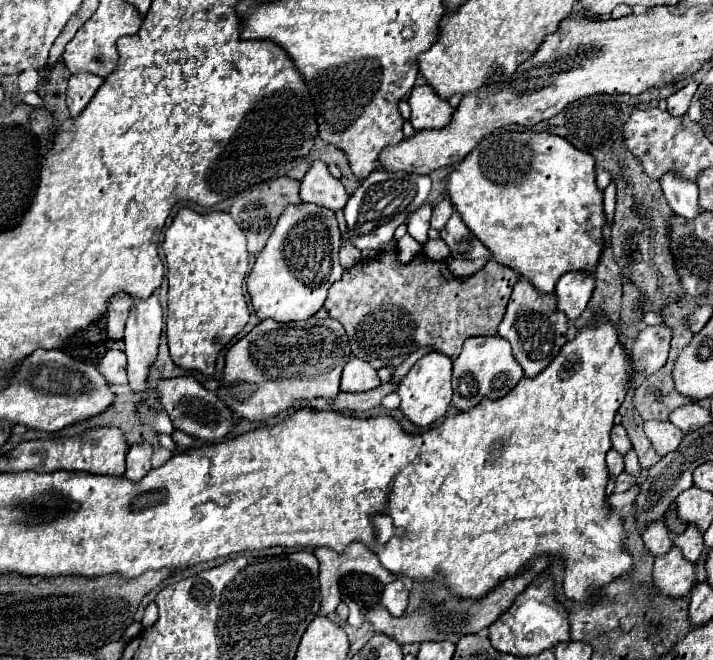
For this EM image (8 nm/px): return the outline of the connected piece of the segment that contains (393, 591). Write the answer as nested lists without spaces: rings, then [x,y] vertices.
[[[394,580],[394,582],[390,582],[384,588],[384,592],[382,592],[382,604],[386,606],[386,610],[392,616],[404,614],[406,606],[408,606],[408,592],[406,592],[406,588],[404,588],[404,584],[400,580]]]

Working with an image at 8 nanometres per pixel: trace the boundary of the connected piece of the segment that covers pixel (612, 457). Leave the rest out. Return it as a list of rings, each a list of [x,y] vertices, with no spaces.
[[[612,448],[608,454],[606,454],[606,464],[608,464],[608,470],[612,476],[618,476],[622,470],[624,470],[624,456],[622,454],[616,454],[616,450]]]

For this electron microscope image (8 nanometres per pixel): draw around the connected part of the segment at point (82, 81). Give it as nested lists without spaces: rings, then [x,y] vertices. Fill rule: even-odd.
[[[76,74],[76,76],[70,76],[68,80],[68,92],[66,92],[66,104],[68,104],[68,110],[70,110],[70,116],[78,116],[86,106],[88,102],[92,100],[92,96],[96,94],[96,90],[100,88],[104,80],[100,76],[94,76],[94,74]]]

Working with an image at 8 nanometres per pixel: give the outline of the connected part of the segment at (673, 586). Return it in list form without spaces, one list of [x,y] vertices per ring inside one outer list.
[[[672,546],[668,554],[656,556],[654,562],[654,584],[662,594],[678,598],[688,596],[696,582],[696,562],[684,558],[678,546]]]

